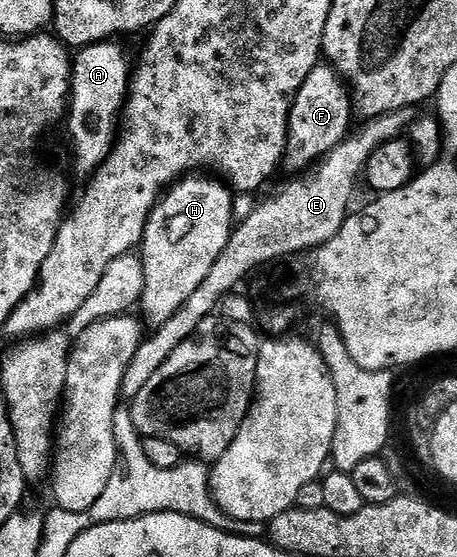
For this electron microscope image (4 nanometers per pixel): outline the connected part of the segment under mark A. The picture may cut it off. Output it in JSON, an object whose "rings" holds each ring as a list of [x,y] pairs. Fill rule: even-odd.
{"rings":[[[118,42],[89,44],[73,57],[70,74],[70,99],[64,129],[70,135],[74,168],[83,178],[97,172],[114,147],[120,128],[120,111],[130,87],[132,60]]]}

